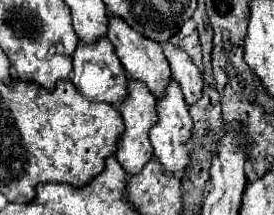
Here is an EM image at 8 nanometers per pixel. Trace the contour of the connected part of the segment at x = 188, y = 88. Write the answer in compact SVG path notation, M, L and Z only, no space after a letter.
M164 45L164 53L168 57L172 77L178 81L186 105L196 103L202 97L202 73L198 67L192 63L192 59L178 47L174 45Z

